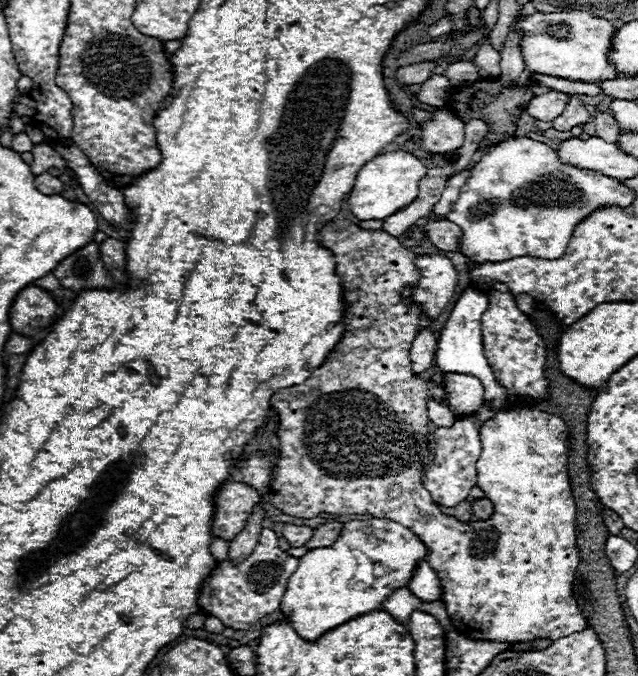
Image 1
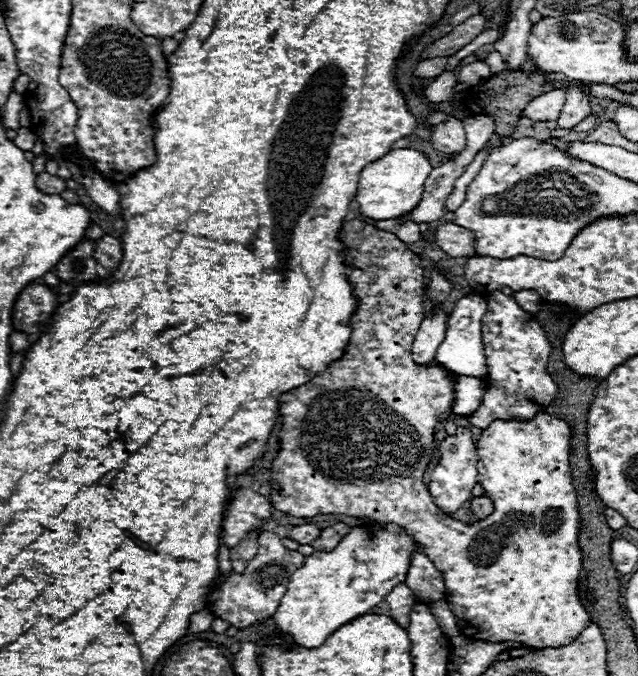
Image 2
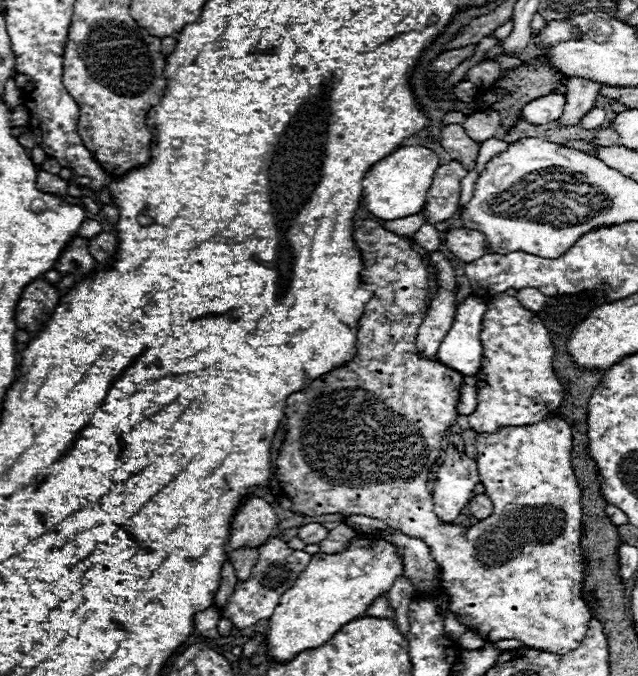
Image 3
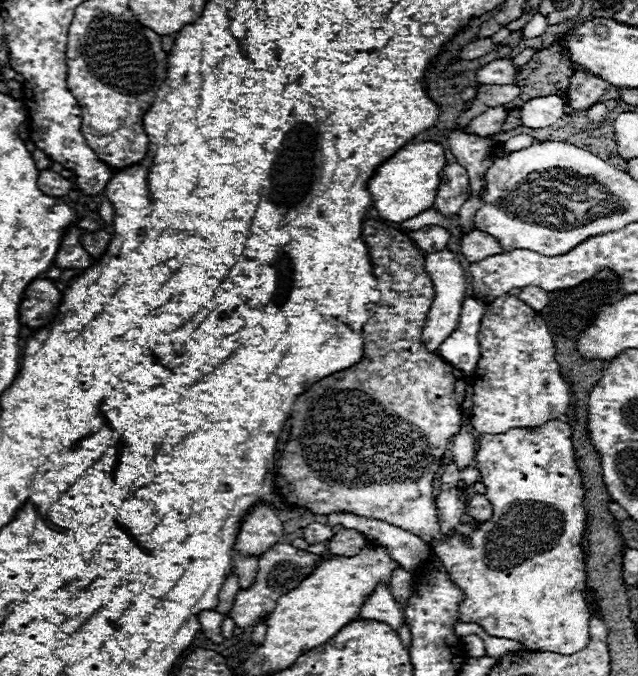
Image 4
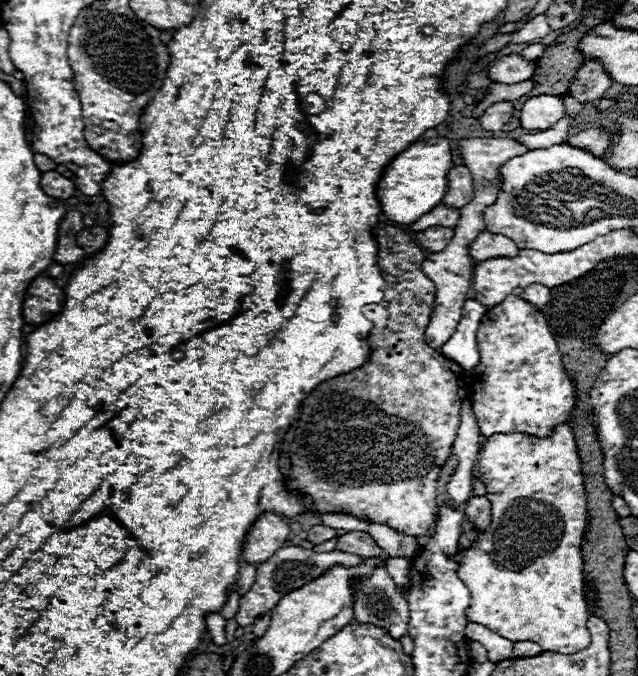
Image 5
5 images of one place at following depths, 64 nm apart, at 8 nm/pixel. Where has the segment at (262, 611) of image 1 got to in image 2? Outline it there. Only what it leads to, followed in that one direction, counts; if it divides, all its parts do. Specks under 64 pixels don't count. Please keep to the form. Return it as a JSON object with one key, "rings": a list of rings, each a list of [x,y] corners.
{"rings":[[[262,532],[260,536],[260,552],[256,558],[248,564],[244,574],[232,572],[228,582],[216,584],[208,594],[208,610],[212,610],[218,618],[226,620],[234,628],[246,628],[258,620],[274,616],[286,586],[290,582],[290,576],[304,564],[304,554],[296,550],[288,550],[282,546],[282,540],[274,532]]]}

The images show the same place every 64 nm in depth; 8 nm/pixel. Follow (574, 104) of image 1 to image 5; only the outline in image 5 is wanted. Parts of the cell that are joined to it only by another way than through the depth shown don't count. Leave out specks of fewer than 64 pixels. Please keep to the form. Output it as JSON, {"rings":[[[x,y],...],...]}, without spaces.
{"rings":[[[586,60],[580,72],[572,78],[572,84],[568,86],[568,94],[578,102],[592,102],[604,96],[610,84],[612,84],[612,78],[604,70],[604,66],[600,62]]]}

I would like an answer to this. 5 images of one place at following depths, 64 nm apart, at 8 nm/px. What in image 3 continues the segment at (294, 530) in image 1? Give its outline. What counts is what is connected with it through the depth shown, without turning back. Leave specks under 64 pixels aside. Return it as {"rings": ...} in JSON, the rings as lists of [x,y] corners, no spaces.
{"rings":[[[306,524],[302,528],[298,528],[298,538],[304,544],[318,544],[328,536],[328,530],[322,524]]]}

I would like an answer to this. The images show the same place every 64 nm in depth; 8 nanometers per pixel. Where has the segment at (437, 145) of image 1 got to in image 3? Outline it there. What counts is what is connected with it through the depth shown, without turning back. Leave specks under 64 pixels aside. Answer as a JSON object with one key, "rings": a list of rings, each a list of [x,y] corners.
{"rings":[[[450,124],[442,130],[440,134],[440,142],[446,148],[446,152],[450,152],[450,156],[458,162],[464,164],[466,170],[474,170],[476,166],[476,156],[480,152],[480,144],[474,142],[472,138],[468,138],[468,134],[464,132],[464,128],[460,124]]]}

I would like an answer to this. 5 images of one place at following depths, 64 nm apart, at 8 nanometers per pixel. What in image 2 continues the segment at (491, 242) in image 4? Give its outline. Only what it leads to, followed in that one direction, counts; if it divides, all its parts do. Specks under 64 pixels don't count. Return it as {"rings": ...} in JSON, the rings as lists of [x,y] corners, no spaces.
{"rings":[[[442,224],[434,232],[436,244],[454,258],[472,258],[476,256],[476,236],[474,232],[460,228],[456,224]]]}

